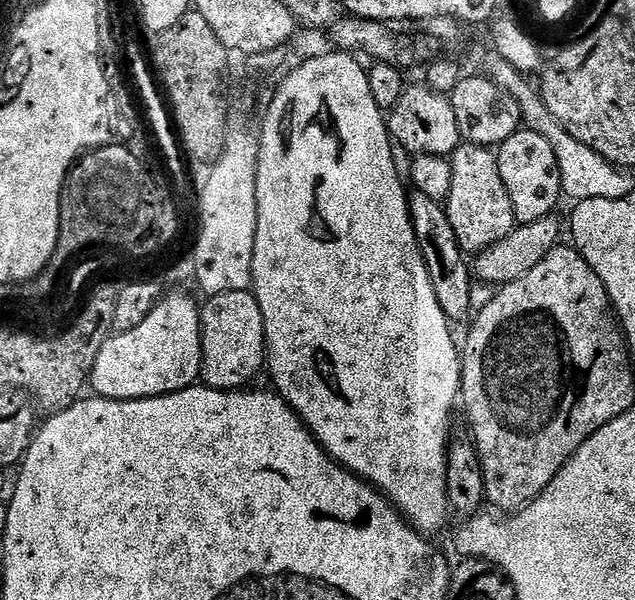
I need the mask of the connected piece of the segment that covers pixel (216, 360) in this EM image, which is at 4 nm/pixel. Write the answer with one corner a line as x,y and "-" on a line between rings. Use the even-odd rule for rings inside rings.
251,291
222,293
207,303
200,314
203,383
222,392
243,389
266,364
262,310

